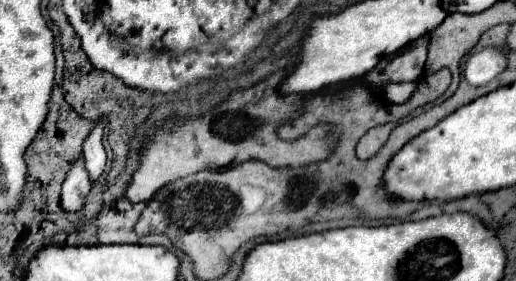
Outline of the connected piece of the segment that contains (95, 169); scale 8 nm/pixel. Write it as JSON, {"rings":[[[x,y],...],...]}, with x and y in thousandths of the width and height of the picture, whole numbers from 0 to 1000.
{"rings":[[[190,434],[178,456],[178,470],[171,477],[171,491],[163,498],[163,534],[159,534],[178,648],[198,626],[202,591],[205,591],[205,541],[202,541],[202,520],[198,520],[198,463],[202,463],[202,441]]]}

